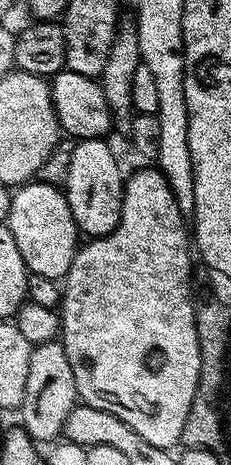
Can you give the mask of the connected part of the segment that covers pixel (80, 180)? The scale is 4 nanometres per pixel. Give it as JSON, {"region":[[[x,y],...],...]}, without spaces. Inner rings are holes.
{"region":[[[104,139],[79,140],[70,157],[69,176],[62,186],[68,196],[77,232],[84,234],[85,231],[88,237],[109,235],[120,220],[126,175],[120,172],[120,163],[106,144]]]}

